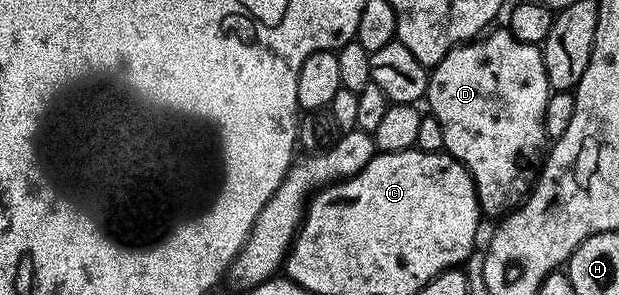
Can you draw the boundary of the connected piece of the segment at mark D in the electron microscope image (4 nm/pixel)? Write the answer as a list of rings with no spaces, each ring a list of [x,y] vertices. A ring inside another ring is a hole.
[[[501,27],[501,29],[496,29],[494,28],[492,31],[486,32],[474,40],[466,41],[463,45],[457,45],[439,64],[432,66],[431,72],[429,73],[427,102],[429,101],[428,112],[435,119],[439,119],[439,127],[443,127],[444,152],[450,153],[473,176],[473,186],[477,192],[477,201],[481,204],[482,214],[486,218],[494,217],[494,219],[500,219],[512,213],[517,206],[523,204],[525,198],[533,190],[533,186],[539,176],[539,170],[543,164],[543,150],[547,145],[544,115],[547,111],[551,90],[549,80],[547,79],[547,71],[545,70],[544,52],[536,45],[523,43],[519,39],[515,39],[515,35],[510,33],[508,28]]]

